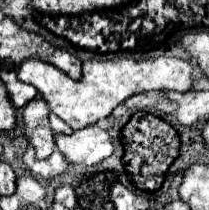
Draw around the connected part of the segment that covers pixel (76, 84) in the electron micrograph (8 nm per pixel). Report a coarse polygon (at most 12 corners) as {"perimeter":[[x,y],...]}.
{"perimeter":[[179,57],[87,59],[73,81],[41,59],[19,79],[71,129],[145,91],[191,89]]}

